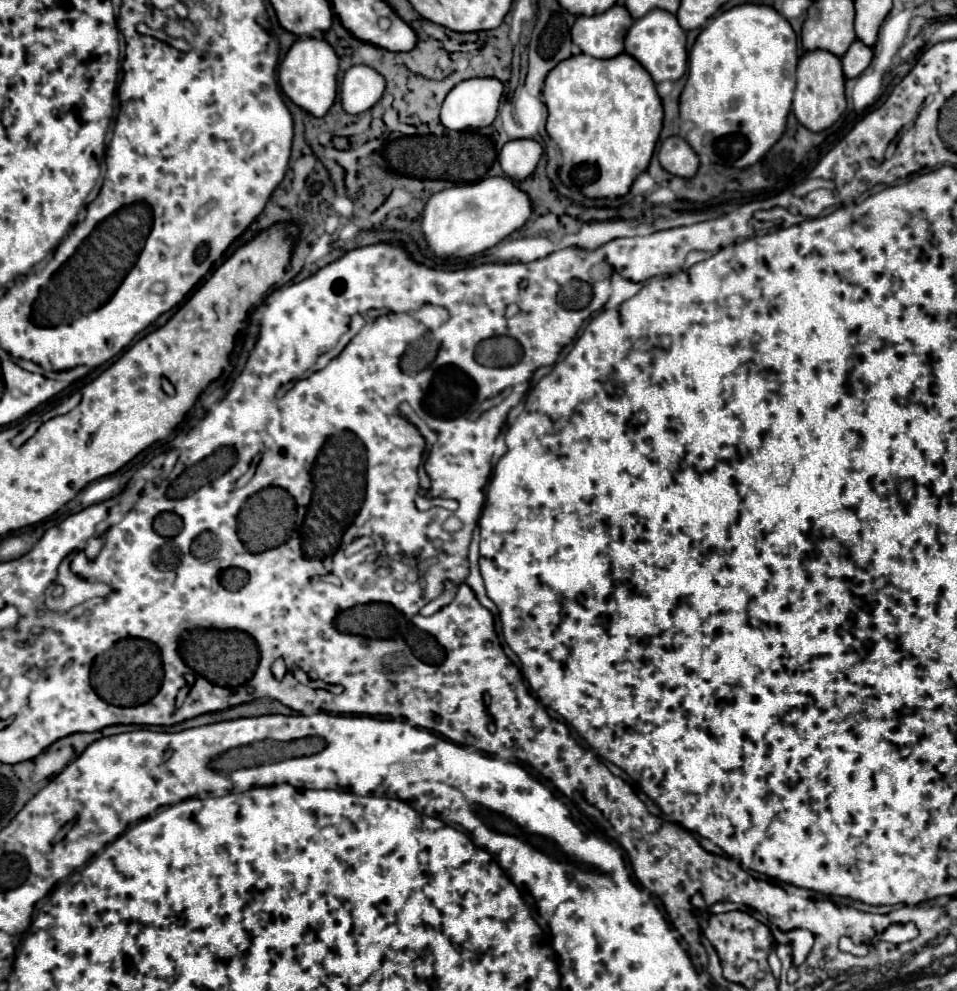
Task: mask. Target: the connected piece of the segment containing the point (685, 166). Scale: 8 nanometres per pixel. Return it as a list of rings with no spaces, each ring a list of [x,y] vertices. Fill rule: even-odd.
[[[681,136],[667,138],[661,144],[657,156],[659,156],[659,162],[661,162],[663,170],[667,170],[673,176],[693,178],[697,168],[699,168],[697,154],[691,150],[691,146],[687,146],[685,138],[681,138]]]

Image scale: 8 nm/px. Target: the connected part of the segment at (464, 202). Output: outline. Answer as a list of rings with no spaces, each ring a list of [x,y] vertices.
[[[485,178],[433,194],[423,210],[421,232],[429,250],[439,258],[465,258],[495,246],[531,216],[531,200],[509,178]]]

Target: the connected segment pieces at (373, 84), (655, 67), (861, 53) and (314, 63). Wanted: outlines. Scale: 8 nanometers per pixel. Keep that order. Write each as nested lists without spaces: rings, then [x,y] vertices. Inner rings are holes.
[[[351,66],[341,80],[341,106],[347,114],[367,112],[381,100],[385,78],[369,66]]]
[[[651,10],[643,18],[635,20],[625,38],[625,54],[633,56],[655,80],[655,84],[665,80],[679,80],[687,72],[687,48],[685,48],[685,32],[679,26],[673,14],[665,10]]]
[[[855,40],[851,44],[851,48],[847,50],[847,54],[841,58],[841,64],[843,64],[843,74],[847,78],[855,78],[859,76],[869,64],[871,64],[871,58],[873,58],[873,52],[869,46],[863,46],[863,42]]]
[[[299,38],[279,64],[279,86],[293,104],[303,108],[311,116],[321,118],[335,102],[337,70],[339,70],[339,58],[329,46],[329,42],[325,42],[323,38]]]

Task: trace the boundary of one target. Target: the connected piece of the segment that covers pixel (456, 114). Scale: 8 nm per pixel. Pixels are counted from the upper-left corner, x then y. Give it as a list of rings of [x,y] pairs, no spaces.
[[[471,78],[457,84],[441,108],[441,124],[449,130],[487,128],[495,120],[503,84],[497,78]]]

